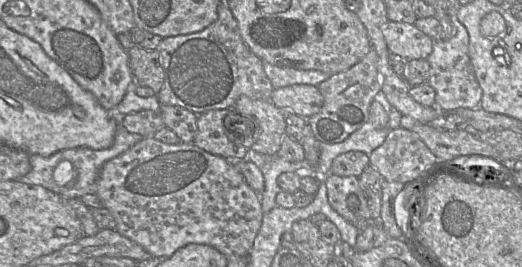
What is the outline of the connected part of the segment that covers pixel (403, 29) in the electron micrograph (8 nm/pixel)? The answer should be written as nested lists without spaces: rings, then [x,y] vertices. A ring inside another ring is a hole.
[[[389,20],[382,33],[389,52],[408,60],[427,59],[433,50],[434,39],[414,24]]]

